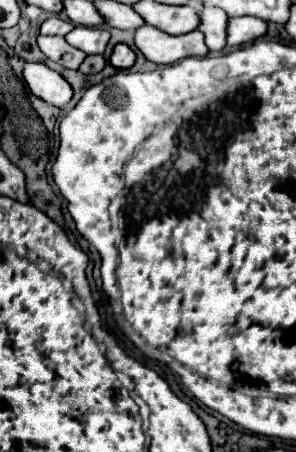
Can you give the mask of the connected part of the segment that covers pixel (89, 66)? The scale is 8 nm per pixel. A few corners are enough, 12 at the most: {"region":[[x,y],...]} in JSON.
{"region":[[88,55],[78,71],[84,75],[100,73],[106,59]]}

